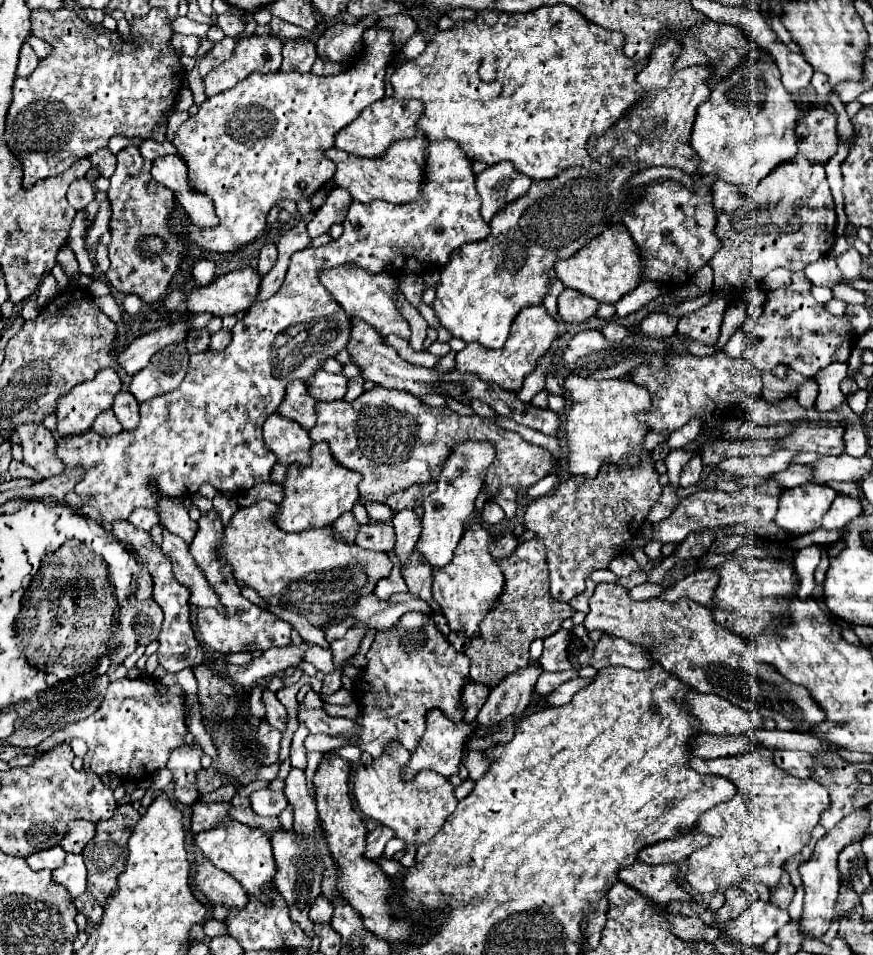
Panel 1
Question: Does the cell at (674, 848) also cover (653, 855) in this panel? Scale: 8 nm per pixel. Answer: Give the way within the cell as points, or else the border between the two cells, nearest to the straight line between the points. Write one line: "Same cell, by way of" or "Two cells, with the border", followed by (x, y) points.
Same cell, by way of (663, 851)

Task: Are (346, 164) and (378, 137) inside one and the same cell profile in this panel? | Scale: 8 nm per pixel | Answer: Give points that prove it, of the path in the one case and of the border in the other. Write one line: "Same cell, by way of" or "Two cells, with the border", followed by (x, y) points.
Two cells, with the border (335, 147), (359, 157), (374, 159), (383, 157), (393, 143), (403, 139), (412, 139), (418, 132)

